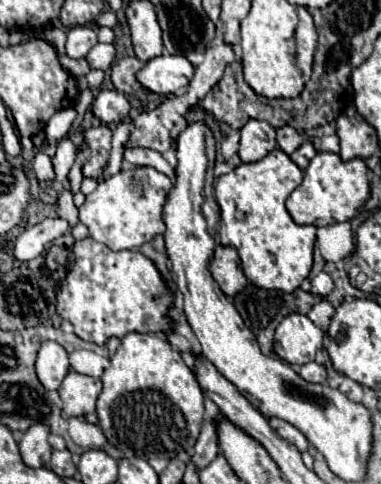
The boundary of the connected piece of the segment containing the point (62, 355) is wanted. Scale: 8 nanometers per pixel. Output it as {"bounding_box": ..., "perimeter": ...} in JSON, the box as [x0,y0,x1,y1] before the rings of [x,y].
{"bounding_box":[35,341,69,391],"perimeter":[[[55,341],[41,343],[37,363],[35,363],[35,371],[37,371],[37,377],[39,377],[41,385],[47,391],[59,389],[61,381],[65,379],[65,373],[69,373],[67,351]]]}

